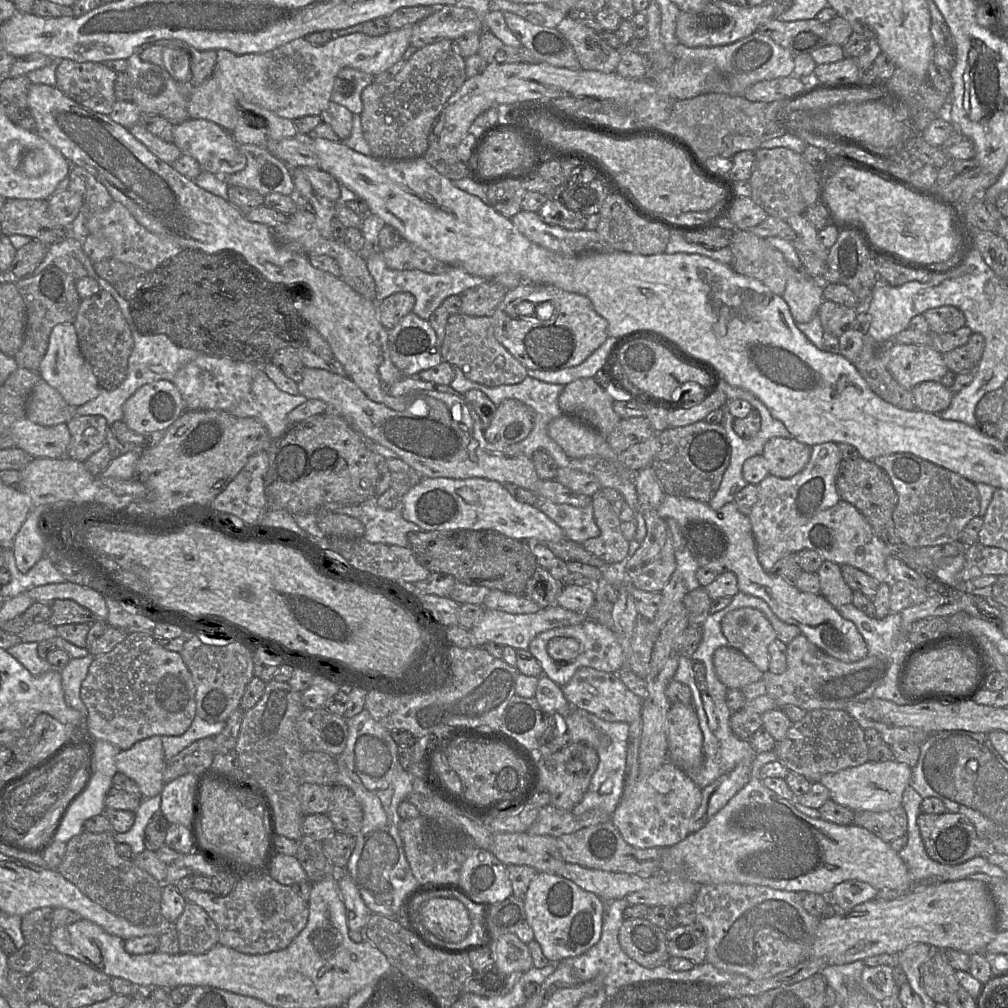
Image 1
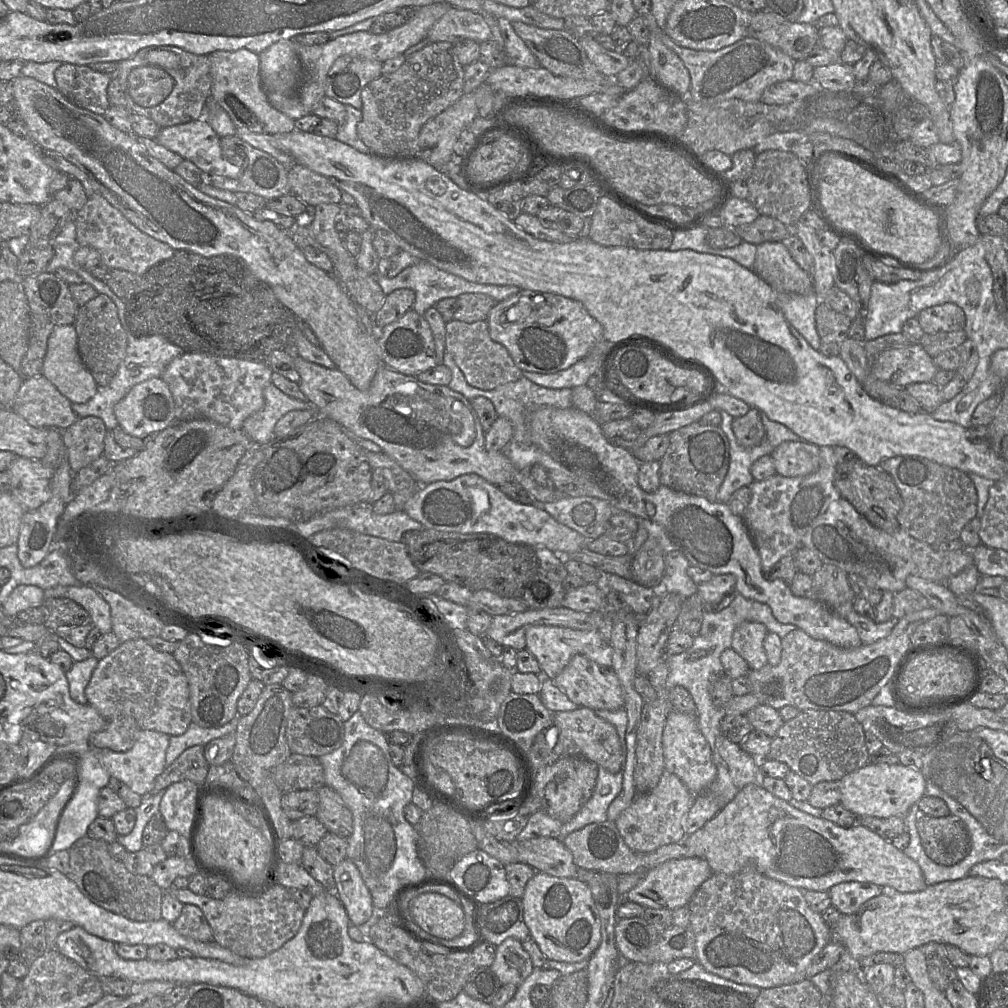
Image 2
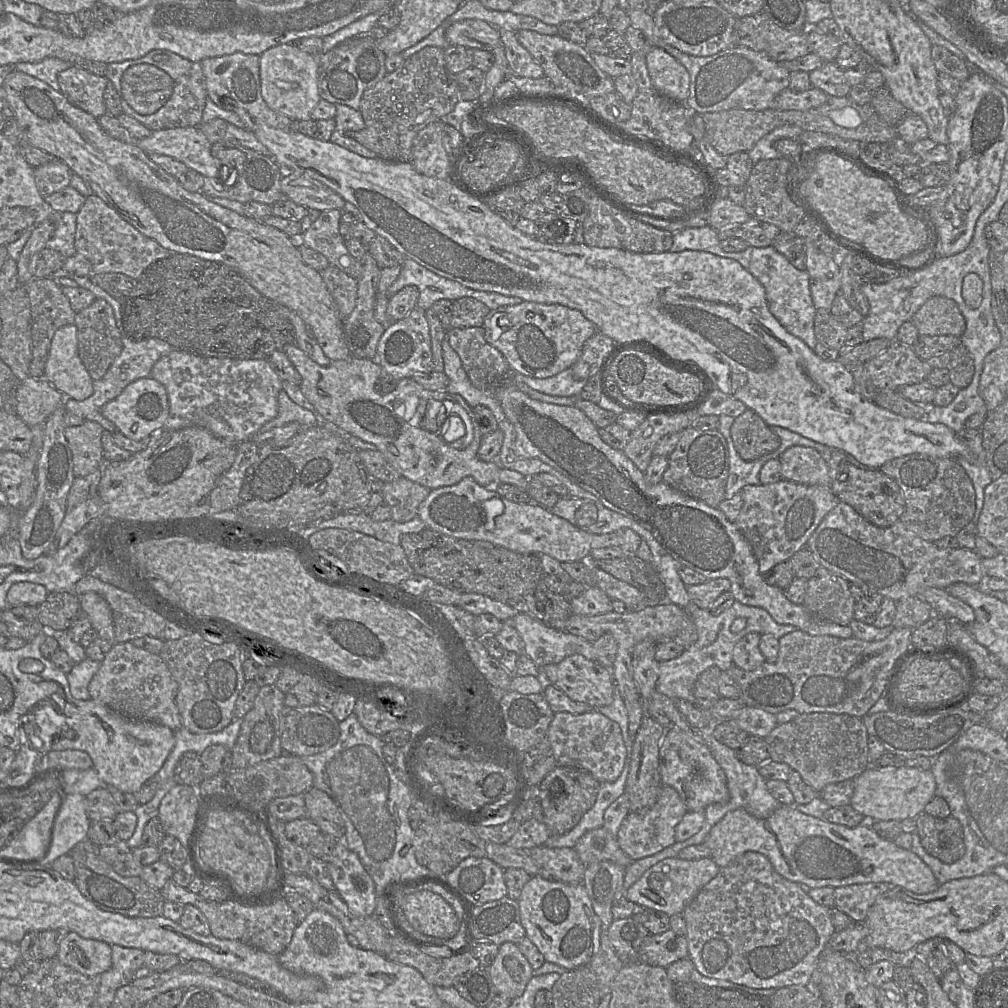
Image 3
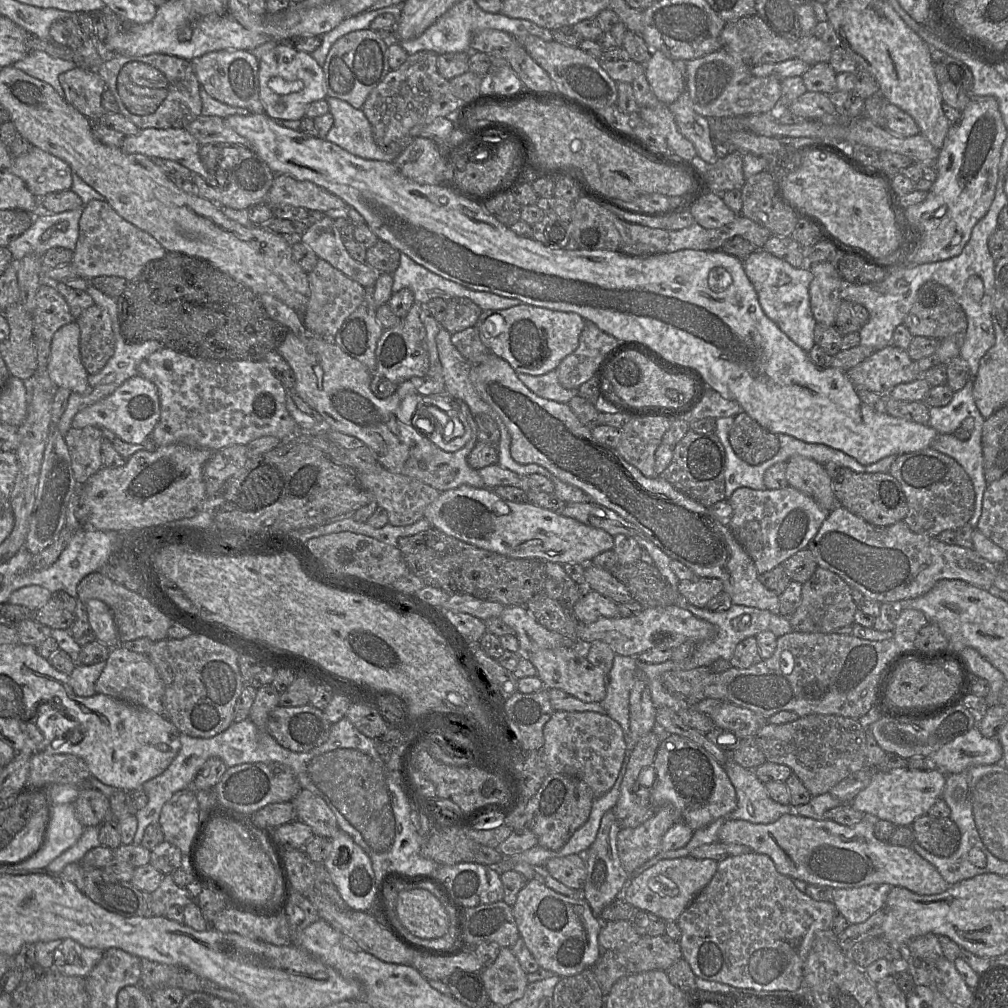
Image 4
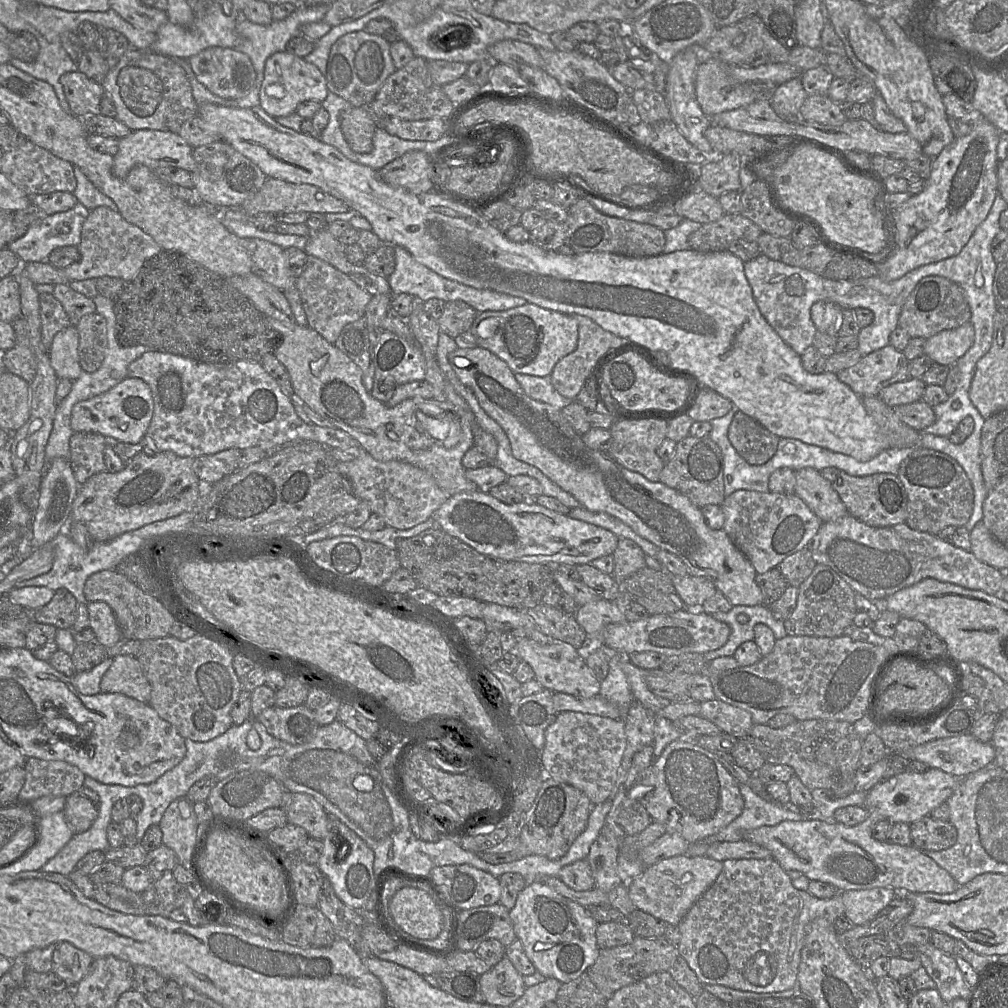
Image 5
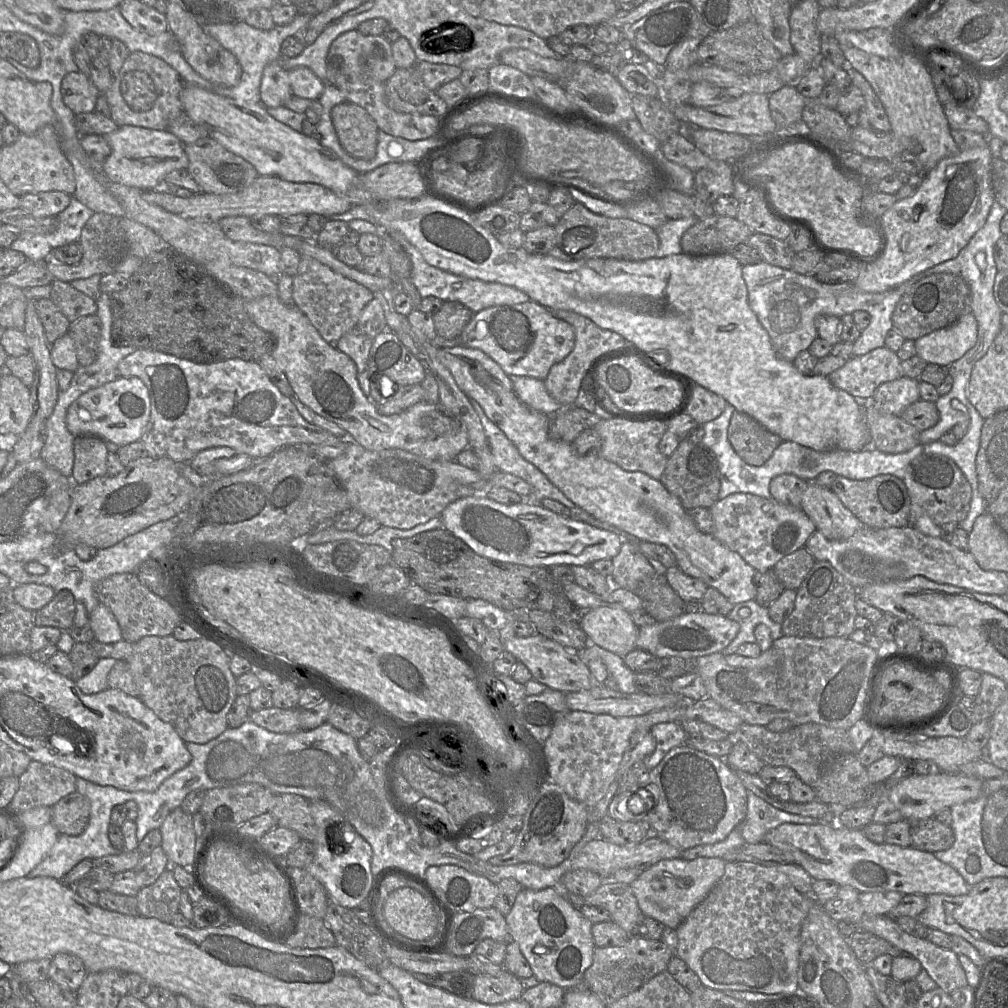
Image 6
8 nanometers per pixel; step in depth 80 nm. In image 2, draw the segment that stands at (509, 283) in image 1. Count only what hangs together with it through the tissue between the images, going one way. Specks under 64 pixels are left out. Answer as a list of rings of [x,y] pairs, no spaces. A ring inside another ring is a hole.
[[[420,261],[415,265],[407,267],[393,278],[387,278],[376,273],[375,279],[379,286],[382,288],[385,295],[388,295],[393,291],[402,288],[408,288],[414,291],[415,301],[412,309],[422,316],[426,310],[434,307],[440,300],[445,298],[457,298],[458,296],[465,293],[482,293],[490,296],[497,302],[501,302],[520,291],[520,288],[517,286],[478,284],[470,282],[457,275],[440,270],[434,265],[424,261]]]

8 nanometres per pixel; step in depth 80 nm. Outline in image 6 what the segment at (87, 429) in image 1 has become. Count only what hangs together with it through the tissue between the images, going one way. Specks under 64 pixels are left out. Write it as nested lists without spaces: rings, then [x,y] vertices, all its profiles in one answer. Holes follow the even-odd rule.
[[[94,435],[75,436],[73,442],[73,484],[84,484],[96,477],[107,475],[107,443]]]

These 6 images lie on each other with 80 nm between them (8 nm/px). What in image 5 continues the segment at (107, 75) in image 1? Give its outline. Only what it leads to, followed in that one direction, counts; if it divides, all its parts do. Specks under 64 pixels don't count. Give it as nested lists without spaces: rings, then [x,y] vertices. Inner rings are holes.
[[[80,71],[63,74],[60,82],[72,114],[77,117],[100,114],[100,101],[104,93],[101,84]]]

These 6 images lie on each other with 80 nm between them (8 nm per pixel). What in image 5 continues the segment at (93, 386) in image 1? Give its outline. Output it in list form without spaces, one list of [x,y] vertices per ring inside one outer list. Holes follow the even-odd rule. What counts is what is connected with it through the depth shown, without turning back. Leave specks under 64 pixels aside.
[[[75,325],[63,328],[54,336],[49,359],[58,378],[76,380],[80,376],[78,346],[79,334]]]

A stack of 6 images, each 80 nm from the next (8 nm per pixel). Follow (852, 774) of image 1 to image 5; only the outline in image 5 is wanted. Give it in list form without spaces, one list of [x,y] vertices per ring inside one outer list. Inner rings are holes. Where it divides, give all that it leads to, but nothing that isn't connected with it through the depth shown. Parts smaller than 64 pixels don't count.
[[[929,768],[925,772],[907,771],[899,775],[884,778],[868,792],[864,807],[878,809],[891,823],[911,824],[947,801],[958,786],[961,777],[955,777],[938,768]]]

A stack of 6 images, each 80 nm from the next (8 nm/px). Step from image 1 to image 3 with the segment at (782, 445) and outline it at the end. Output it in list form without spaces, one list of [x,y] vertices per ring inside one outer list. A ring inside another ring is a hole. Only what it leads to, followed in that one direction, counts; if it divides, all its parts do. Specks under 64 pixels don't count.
[[[792,446],[780,456],[779,461],[784,480],[804,485],[831,485],[831,471],[827,458],[816,449]]]

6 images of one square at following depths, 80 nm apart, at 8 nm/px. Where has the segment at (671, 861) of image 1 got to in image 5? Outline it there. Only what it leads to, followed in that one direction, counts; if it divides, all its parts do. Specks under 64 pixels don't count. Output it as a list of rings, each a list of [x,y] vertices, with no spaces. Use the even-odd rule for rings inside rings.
[[[878,809],[869,810],[868,817],[855,826],[846,826],[834,819],[821,820],[785,820],[774,826],[761,826],[745,833],[743,840],[760,845],[771,852],[779,865],[785,870],[797,870],[809,880],[834,885],[839,892],[848,890],[867,890],[889,887],[897,892],[949,894],[957,891],[961,885],[932,858],[926,856],[915,846],[902,846],[890,842],[880,842],[872,837],[872,829],[881,820],[886,820]]]

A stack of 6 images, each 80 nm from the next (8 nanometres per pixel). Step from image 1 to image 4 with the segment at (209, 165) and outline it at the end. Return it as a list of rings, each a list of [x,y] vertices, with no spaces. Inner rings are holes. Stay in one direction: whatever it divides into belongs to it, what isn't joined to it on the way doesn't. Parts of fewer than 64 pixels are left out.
[[[186,129],[140,130],[136,135],[126,136],[120,149],[126,154],[142,154],[151,159],[175,161],[193,174],[201,175],[212,187],[222,185],[222,180],[209,172],[201,162],[201,145]]]

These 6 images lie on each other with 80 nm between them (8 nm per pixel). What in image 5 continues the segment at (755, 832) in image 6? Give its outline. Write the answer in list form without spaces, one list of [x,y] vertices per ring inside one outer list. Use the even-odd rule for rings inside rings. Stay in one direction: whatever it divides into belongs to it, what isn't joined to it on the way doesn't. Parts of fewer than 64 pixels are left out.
[[[739,783],[739,789],[744,799],[742,813],[716,834],[696,843],[712,845],[718,842],[739,841],[744,839],[746,832],[761,826],[774,826],[785,820],[810,820],[807,814],[792,812],[785,808],[784,804],[762,798],[743,783]]]

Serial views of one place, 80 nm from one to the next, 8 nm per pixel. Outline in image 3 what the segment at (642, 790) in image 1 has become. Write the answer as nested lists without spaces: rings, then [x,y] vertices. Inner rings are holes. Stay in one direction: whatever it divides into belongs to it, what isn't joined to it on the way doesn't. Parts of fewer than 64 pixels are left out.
[[[662,786],[657,802],[650,809],[640,813],[629,812],[618,830],[618,844],[632,861],[655,855],[676,843],[675,828],[687,812],[677,791]]]

